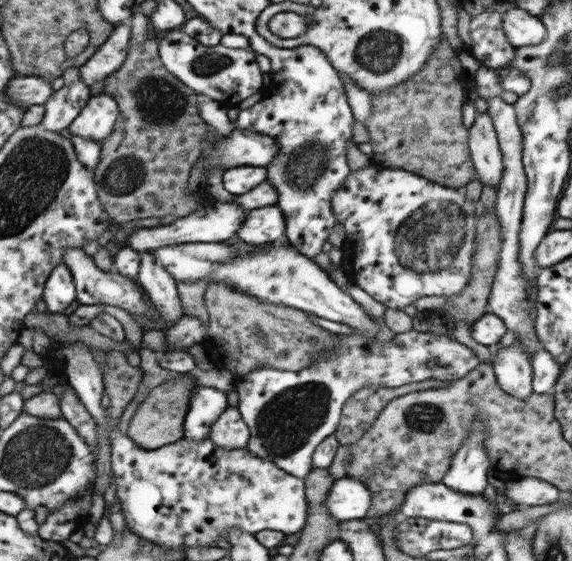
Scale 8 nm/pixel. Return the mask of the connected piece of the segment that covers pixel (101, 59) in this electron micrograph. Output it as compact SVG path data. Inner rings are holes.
M130 20L116 25L113 34L105 40L105 43L92 55L88 62L79 67L81 80L88 86L114 75L120 70L128 58L131 47L131 25Z

